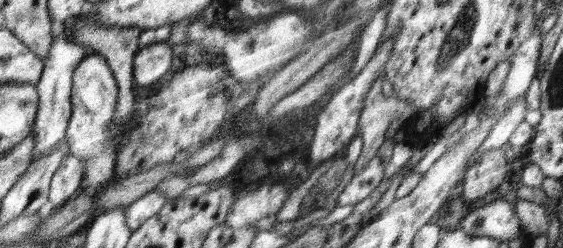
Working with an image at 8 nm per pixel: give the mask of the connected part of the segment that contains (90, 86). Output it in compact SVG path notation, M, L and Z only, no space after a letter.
M92 54L84 57L73 75L72 117L68 123L67 136L71 155L85 161L85 181L83 197L96 197L101 187L111 179L115 165L114 144L112 142L113 116L119 99L119 85L107 58Z

